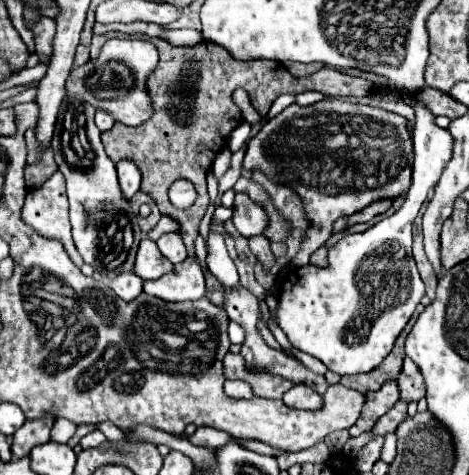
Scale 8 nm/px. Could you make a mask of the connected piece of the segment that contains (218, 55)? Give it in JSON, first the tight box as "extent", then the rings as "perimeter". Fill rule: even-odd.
{"extent":[101,37,377,258],"perimeter":[[[157,37],[149,38],[149,41],[159,50],[159,64],[147,78],[147,92],[153,102],[153,116],[135,128],[115,122],[111,130],[101,134],[101,140],[107,156],[113,162],[119,162],[121,158],[131,158],[137,162],[143,174],[141,190],[155,198],[163,216],[175,218],[175,222],[179,222],[179,234],[191,258],[197,258],[195,238],[199,234],[199,224],[209,208],[205,176],[215,156],[225,148],[231,132],[235,130],[235,102],[231,98],[235,88],[243,88],[251,96],[255,110],[265,116],[273,100],[281,94],[299,94],[315,90],[325,94],[327,98],[345,98],[369,96],[377,86],[369,80],[355,78],[327,66],[311,76],[295,78],[279,62],[241,62],[231,58],[231,54],[223,50],[223,46],[215,46],[207,40],[195,46],[173,46],[167,40]],[[177,178],[187,178],[197,188],[197,202],[187,210],[177,210],[167,198],[167,190]]]}

